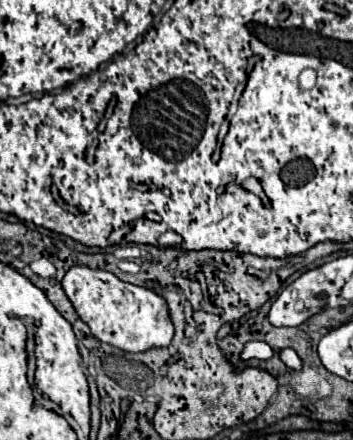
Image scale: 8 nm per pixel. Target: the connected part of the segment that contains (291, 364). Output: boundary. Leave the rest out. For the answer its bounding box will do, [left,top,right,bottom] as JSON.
[280,348,302,370]

